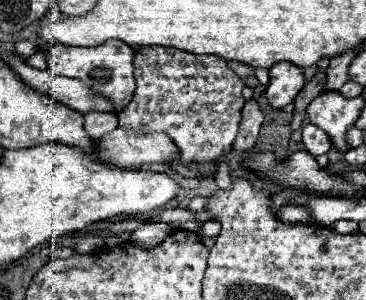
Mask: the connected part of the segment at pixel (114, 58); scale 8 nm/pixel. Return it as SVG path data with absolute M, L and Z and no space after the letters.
M108 40L96 48L68 48L64 44L54 44L50 48L50 60L48 70L58 76L70 76L82 80L86 86L94 88L104 98L112 100L118 108L128 106L128 102L134 96L134 78L132 78L132 60L134 50L120 42L120 40Z

